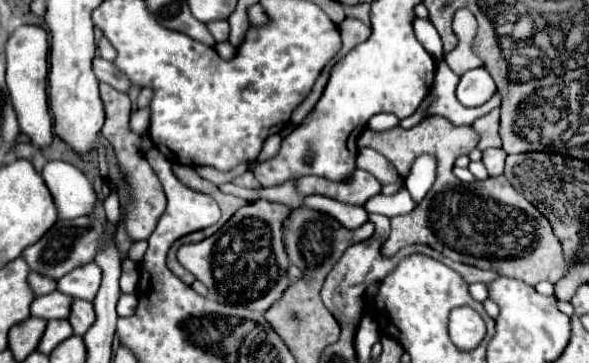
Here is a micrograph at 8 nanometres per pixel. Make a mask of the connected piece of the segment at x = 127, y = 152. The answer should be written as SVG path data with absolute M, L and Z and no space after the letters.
M99 84L101 88L101 98L103 98L103 104L105 104L105 126L103 126L103 136L113 144L115 152L117 152L117 160L125 172L125 178L131 186L131 196L133 196L133 202L131 206L127 208L127 220L125 220L125 226L127 226L127 232L133 240L147 240L149 234L155 230L155 224L159 220L159 216L163 214L165 210L165 192L161 188L161 182L159 178L155 176L155 172L151 170L149 162L145 160L145 154L141 150L141 136L131 132L129 128L129 116L131 116L131 102L129 102L129 96L115 90L113 86L107 86L107 84Z

